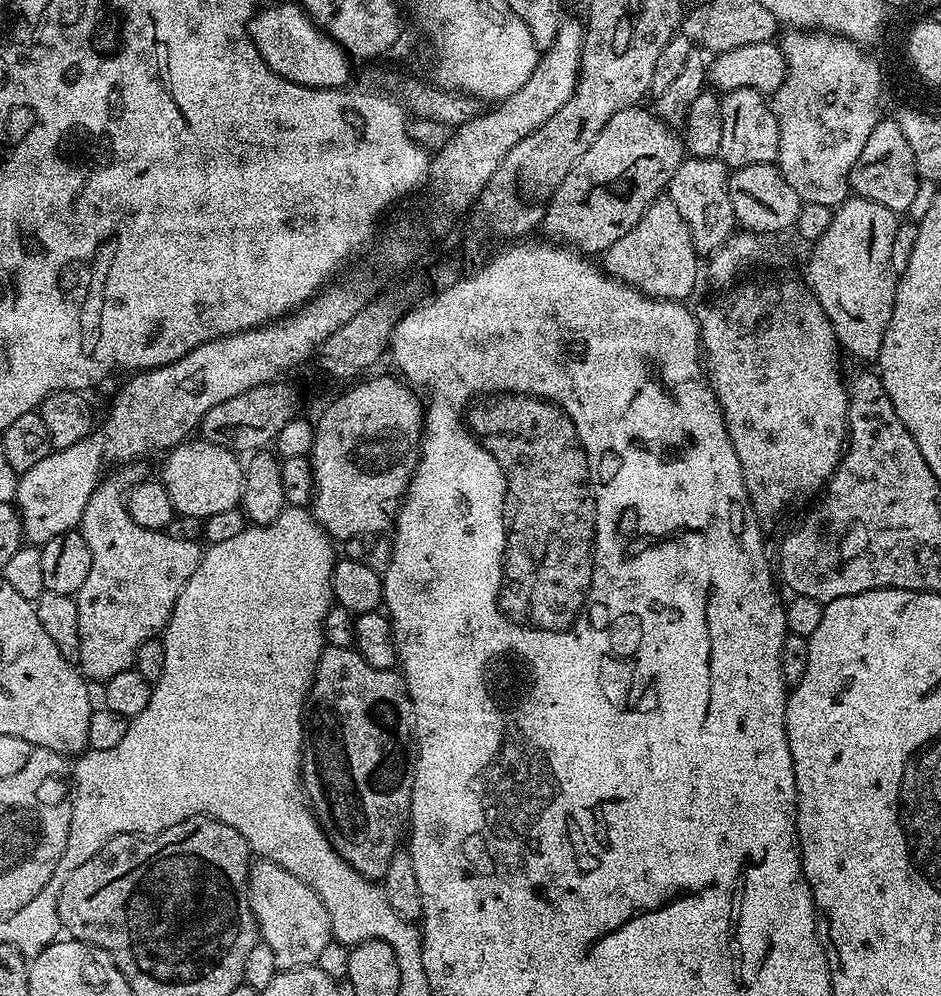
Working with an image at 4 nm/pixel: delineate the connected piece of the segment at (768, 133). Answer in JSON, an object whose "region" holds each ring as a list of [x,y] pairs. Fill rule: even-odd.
{"region":[[[743,88],[723,93],[722,106],[722,146],[719,159],[735,170],[755,164],[776,164],[780,149],[778,118],[772,109],[769,97],[756,88]]]}

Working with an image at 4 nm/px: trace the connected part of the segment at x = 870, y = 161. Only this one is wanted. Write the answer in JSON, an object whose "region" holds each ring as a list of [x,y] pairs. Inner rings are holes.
{"region":[[[881,118],[874,126],[870,138],[866,138],[866,146],[862,154],[858,154],[858,162],[854,162],[851,191],[870,202],[878,202],[878,206],[886,206],[886,210],[903,214],[915,202],[920,187],[922,181],[914,162],[914,150],[910,150],[906,134],[902,134],[895,119]]]}

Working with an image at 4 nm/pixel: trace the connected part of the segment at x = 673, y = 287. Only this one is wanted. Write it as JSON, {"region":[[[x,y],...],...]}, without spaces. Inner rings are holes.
{"region":[[[666,194],[656,197],[654,202],[638,218],[638,226],[630,230],[602,256],[602,267],[608,275],[654,300],[687,301],[688,295],[696,288],[696,275],[701,275],[702,264],[698,261],[694,238],[686,218],[682,218],[678,206]]]}

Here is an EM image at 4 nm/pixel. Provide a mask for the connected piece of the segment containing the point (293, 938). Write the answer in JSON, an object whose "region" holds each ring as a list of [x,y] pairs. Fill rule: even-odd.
{"region":[[[257,859],[248,870],[248,901],[256,919],[260,940],[270,946],[277,969],[307,968],[333,939],[330,914],[318,894],[302,878],[290,874],[272,860]]]}

